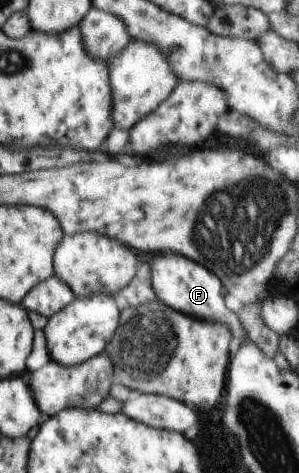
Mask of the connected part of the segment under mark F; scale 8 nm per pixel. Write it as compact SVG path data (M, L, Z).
M165 253L156 256L157 258L151 262L150 280L154 294L162 304L167 304L191 317L212 323L224 323L230 329L232 338L241 343L246 342L247 333L239 323L236 310L229 310L224 304L224 285L217 276L179 254Z

